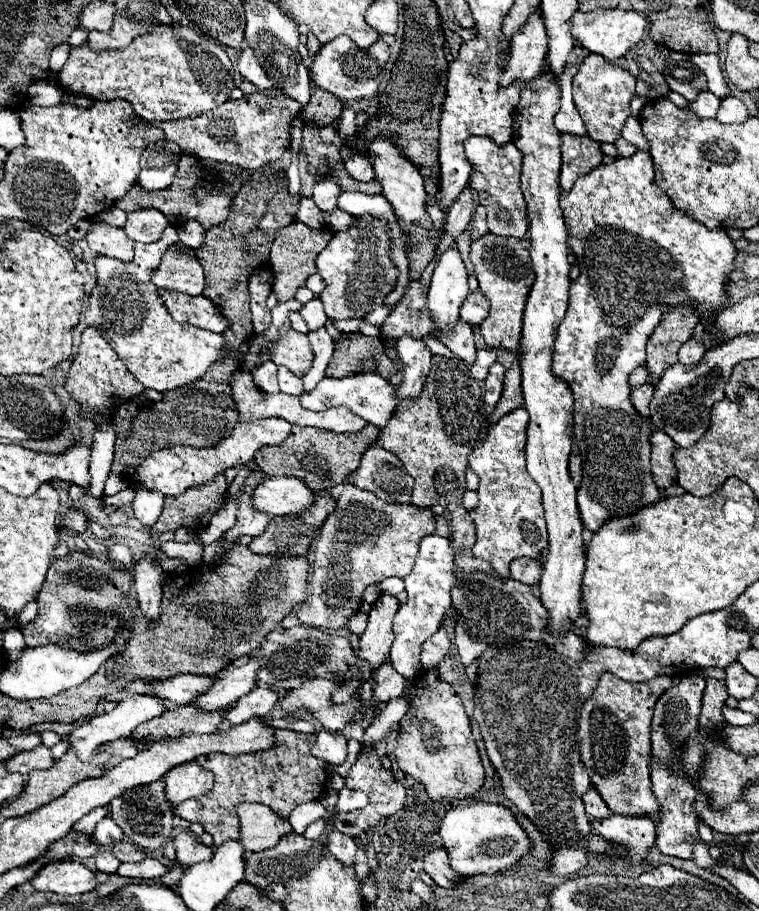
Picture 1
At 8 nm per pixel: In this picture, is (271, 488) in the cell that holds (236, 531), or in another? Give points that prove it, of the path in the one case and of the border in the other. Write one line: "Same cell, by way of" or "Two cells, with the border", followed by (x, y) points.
Two cells, with the border (264, 481), (255, 490), (253, 506), (256, 511), (267, 512), (267, 514), (272, 514), (274, 517)

